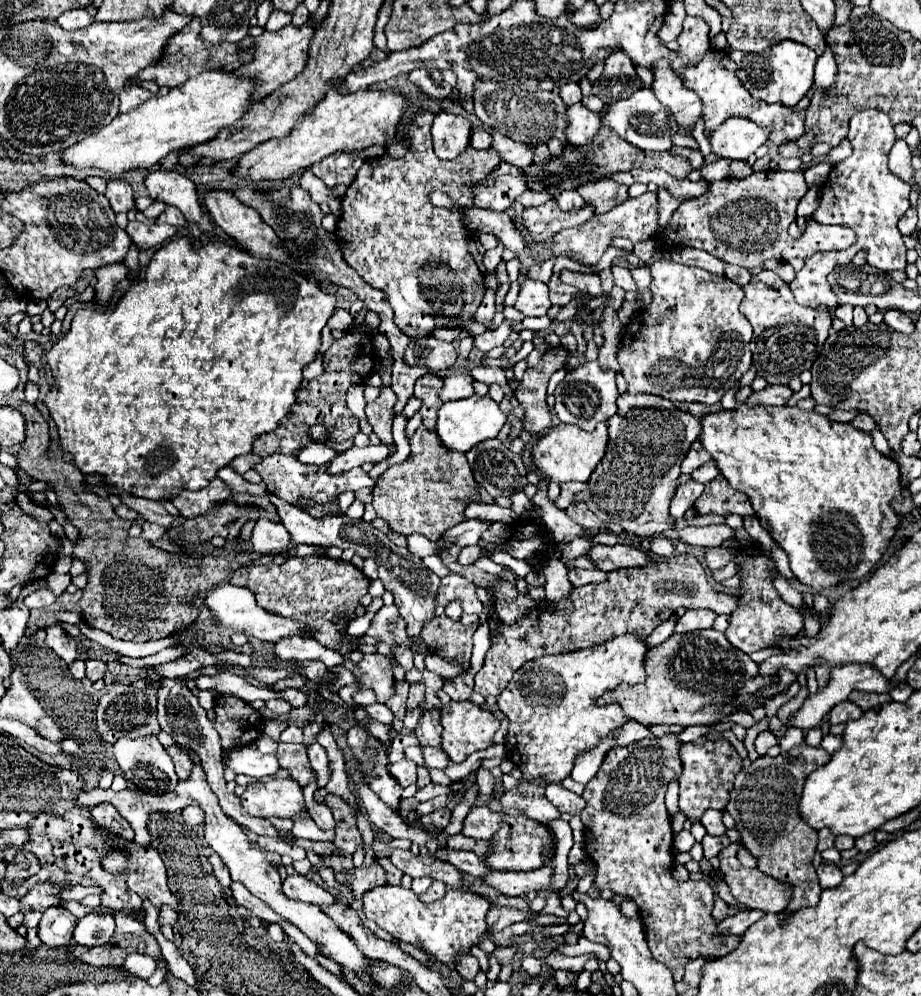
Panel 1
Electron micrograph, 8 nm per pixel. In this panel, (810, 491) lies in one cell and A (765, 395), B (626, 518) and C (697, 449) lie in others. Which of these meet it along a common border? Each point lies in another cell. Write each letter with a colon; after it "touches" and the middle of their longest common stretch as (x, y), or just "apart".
A: touches (763, 406)
B: touches (701, 428)
C: touches (706, 448)

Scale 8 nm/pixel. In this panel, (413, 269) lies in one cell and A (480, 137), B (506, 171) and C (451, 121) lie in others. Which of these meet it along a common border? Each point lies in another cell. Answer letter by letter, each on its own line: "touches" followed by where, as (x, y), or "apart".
A: touches (478, 148)
B: touches (480, 180)
C: touches (446, 159)

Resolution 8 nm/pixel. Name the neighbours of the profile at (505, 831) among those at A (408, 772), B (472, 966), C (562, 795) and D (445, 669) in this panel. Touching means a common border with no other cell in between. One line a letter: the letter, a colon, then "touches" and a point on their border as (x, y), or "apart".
A: apart
B: apart
C: apart
D: apart

